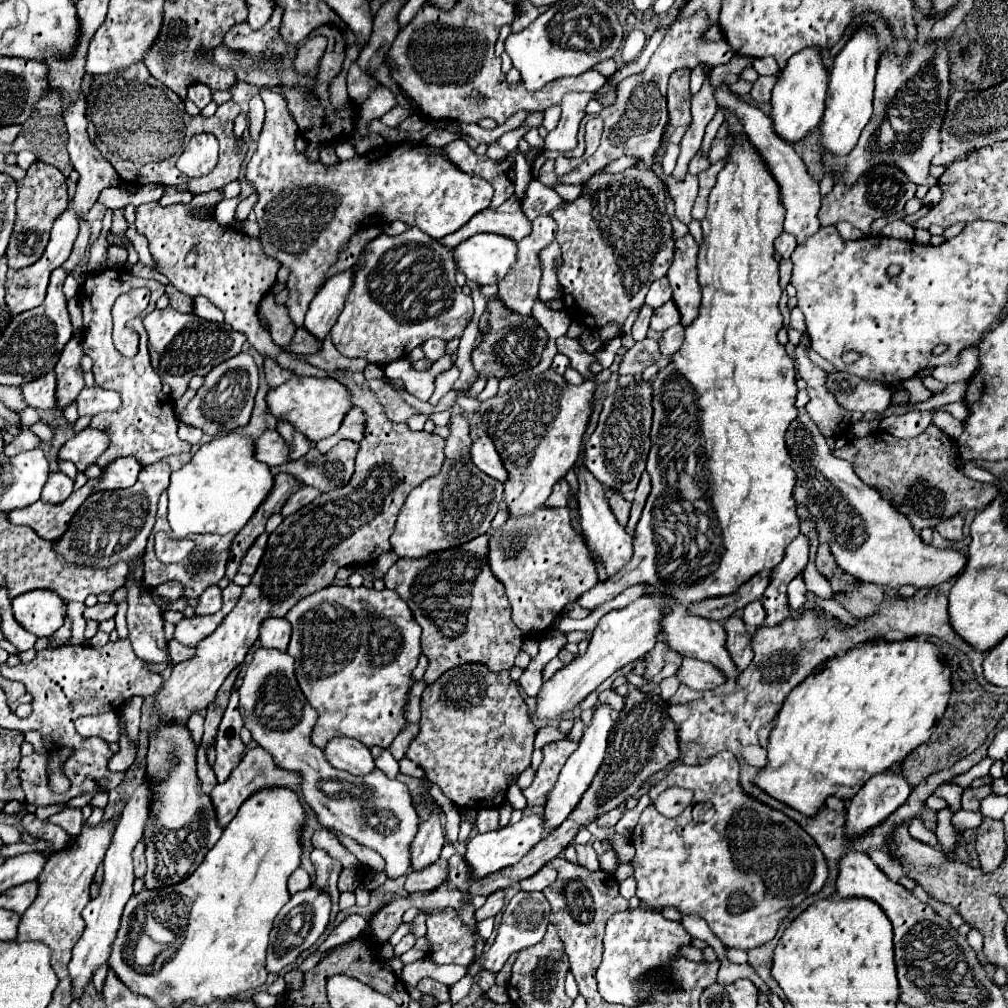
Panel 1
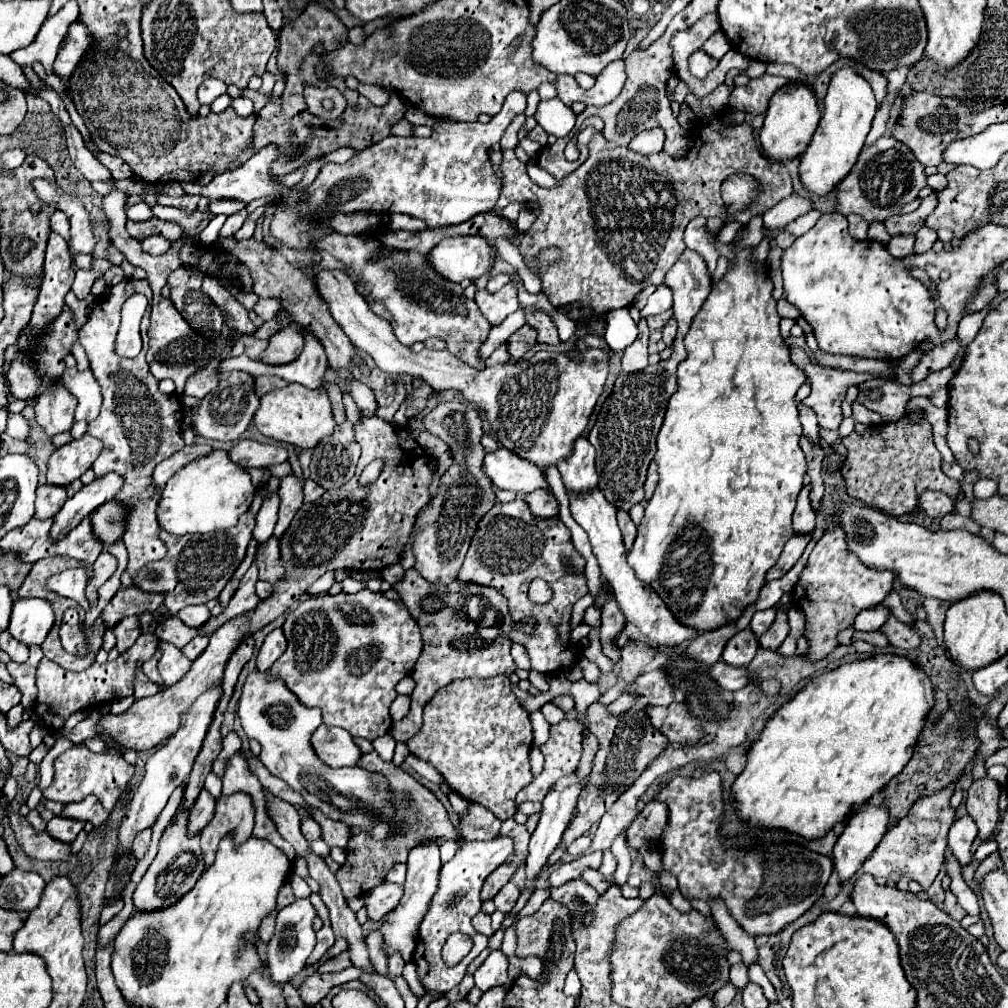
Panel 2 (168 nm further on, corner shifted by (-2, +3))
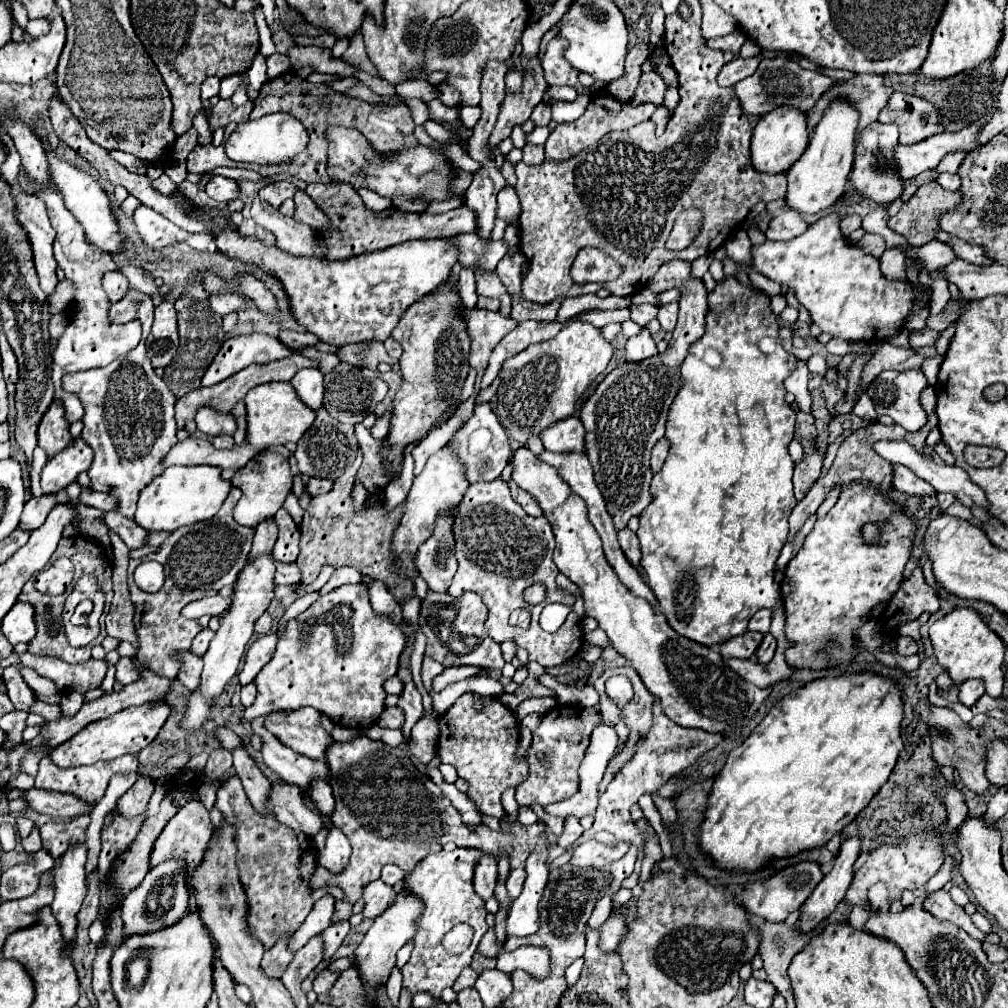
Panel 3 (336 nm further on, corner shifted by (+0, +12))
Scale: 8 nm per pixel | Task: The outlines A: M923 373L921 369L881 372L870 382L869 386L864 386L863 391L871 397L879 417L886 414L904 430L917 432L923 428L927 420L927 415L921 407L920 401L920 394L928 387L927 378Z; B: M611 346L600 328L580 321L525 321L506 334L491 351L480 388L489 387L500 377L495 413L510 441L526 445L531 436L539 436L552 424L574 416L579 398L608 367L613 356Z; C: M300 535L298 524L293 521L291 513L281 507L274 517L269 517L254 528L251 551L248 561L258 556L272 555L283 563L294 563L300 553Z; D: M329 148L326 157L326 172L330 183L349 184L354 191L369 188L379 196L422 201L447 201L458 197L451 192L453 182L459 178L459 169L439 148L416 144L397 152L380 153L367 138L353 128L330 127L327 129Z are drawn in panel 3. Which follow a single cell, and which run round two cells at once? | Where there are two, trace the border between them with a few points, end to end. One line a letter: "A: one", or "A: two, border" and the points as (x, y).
A: one
B: two, border (567, 321), (550, 339), (539, 343), (531, 343), (509, 357), (500, 366), (498, 376)
C: two, border (274, 517), (277, 537), (272, 547), (272, 554)
D: one

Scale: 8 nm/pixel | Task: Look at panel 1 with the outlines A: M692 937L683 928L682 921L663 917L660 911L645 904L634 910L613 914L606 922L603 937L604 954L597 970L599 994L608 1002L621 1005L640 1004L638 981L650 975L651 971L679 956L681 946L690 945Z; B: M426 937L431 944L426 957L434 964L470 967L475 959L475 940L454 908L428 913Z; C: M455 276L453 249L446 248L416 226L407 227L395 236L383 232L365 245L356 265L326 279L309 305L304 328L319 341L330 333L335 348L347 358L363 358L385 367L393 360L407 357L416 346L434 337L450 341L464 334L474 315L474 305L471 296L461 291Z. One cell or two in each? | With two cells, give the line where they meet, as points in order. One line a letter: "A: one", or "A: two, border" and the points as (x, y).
A: one
B: one
C: two, border (356, 265), (352, 284), (343, 307), (330, 328), (330, 332)

